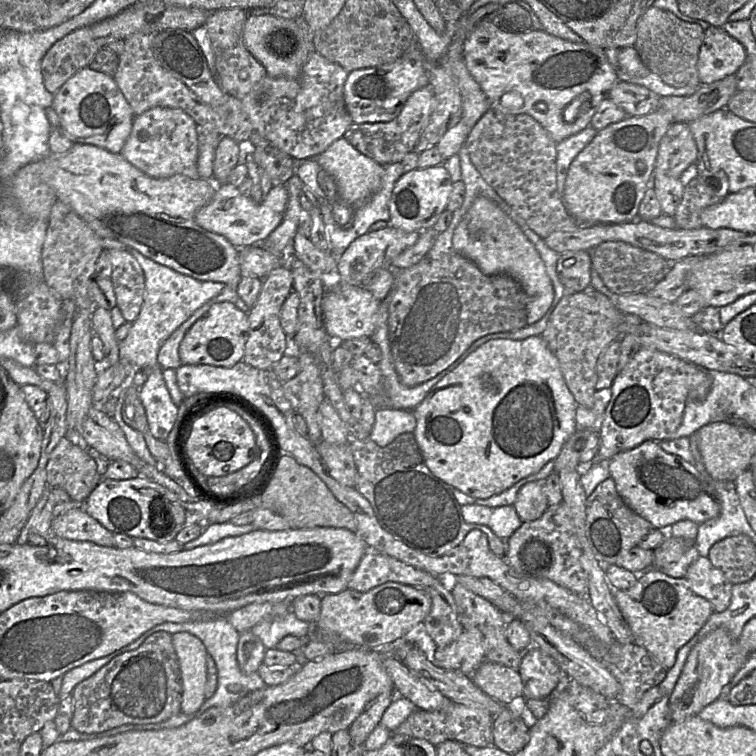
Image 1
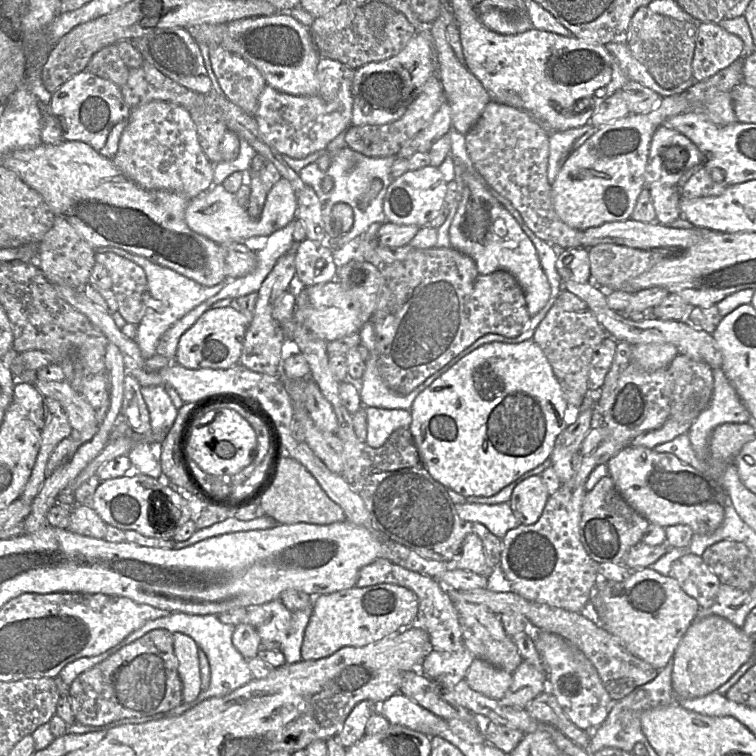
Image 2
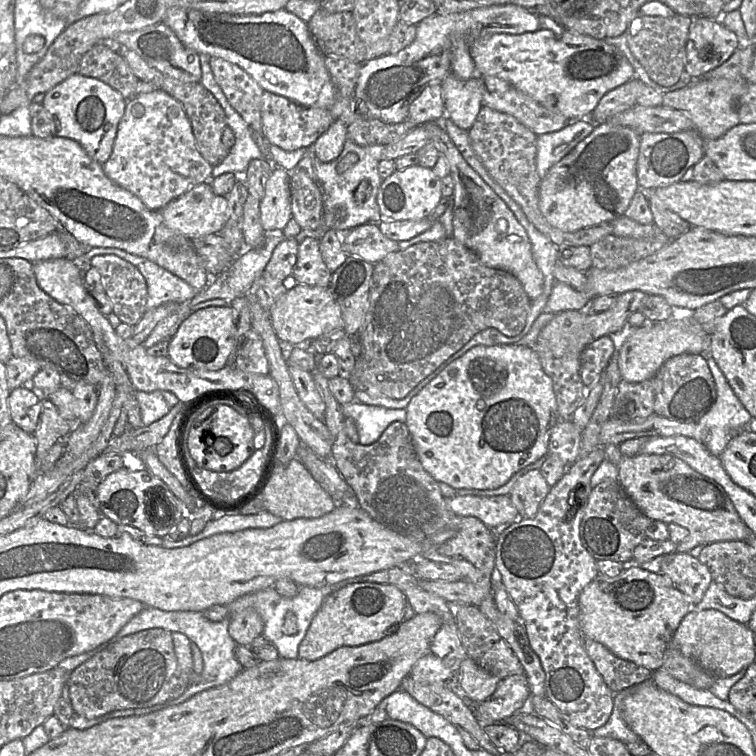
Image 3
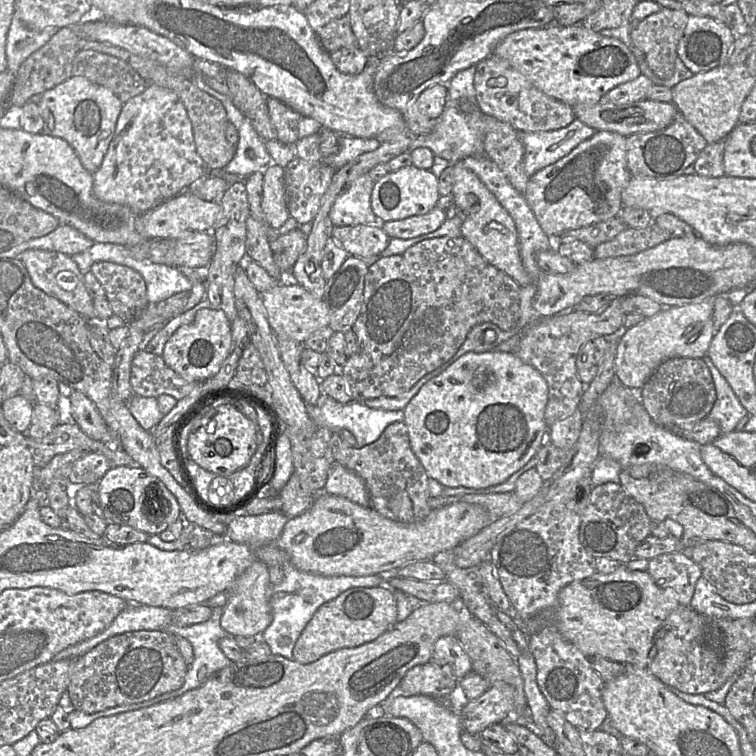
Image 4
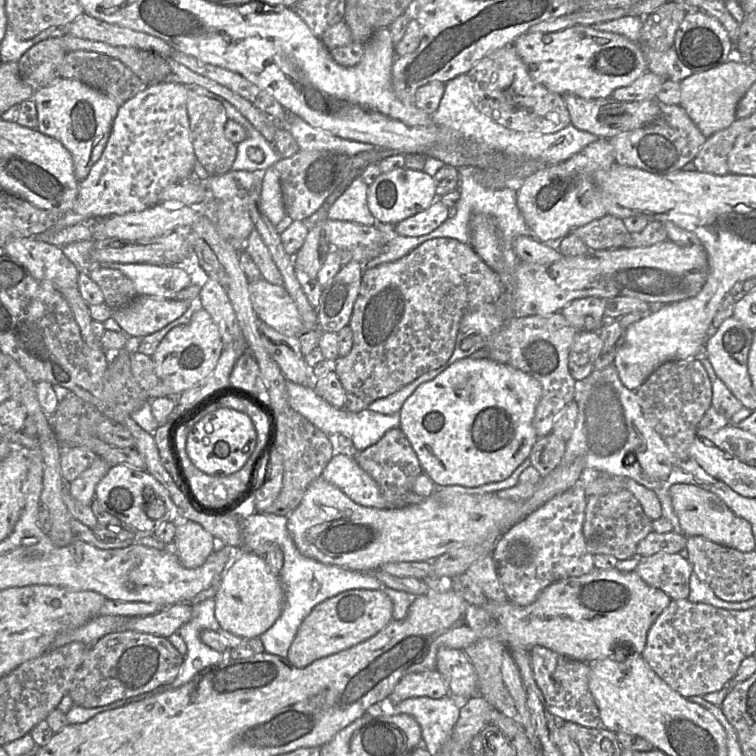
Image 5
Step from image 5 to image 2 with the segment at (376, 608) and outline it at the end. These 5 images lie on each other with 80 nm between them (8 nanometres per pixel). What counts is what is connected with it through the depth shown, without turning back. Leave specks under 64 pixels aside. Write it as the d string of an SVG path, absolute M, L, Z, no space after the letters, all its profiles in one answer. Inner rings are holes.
M395 584L352 587L316 596L313 612L304 632L301 658L304 661L326 658L343 647L365 647L414 625L418 613L417 596Z

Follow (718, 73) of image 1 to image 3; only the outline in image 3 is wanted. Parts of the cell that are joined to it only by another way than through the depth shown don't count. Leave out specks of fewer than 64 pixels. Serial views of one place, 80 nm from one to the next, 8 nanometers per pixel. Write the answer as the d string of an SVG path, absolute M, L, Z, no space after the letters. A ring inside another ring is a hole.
M693 18L686 44L685 71L699 79L722 65L738 48L738 37L720 20Z

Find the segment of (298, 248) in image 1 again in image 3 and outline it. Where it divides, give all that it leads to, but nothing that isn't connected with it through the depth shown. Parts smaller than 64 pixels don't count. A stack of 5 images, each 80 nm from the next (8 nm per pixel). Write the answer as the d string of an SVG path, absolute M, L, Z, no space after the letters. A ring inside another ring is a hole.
M307 237L298 249L297 261L292 271L292 277L298 283L328 287L332 273L326 267L320 252L320 239Z

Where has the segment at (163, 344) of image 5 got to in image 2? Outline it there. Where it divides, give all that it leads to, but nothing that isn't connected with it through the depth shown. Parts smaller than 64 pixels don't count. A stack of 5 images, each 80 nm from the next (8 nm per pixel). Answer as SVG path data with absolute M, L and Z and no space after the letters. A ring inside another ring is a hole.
M210 308L180 337L175 360L188 369L227 369L237 363L242 352L248 321L235 308Z

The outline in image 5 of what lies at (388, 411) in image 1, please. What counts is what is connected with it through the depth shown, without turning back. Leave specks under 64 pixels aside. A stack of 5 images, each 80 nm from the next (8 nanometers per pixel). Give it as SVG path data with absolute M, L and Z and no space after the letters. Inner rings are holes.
M287 381L286 389L288 394L289 406L296 412L309 420L314 426L328 436L344 435L348 437L354 445L356 452L360 452L376 444L384 434L400 426L399 413L384 415L364 409L360 412L349 412L343 408L336 408L321 398L312 387L296 384Z

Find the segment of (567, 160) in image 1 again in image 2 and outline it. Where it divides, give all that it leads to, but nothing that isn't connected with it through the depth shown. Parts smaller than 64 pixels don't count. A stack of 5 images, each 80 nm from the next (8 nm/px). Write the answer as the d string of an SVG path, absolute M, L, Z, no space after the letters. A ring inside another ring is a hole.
M588 123L582 127L549 134L547 178L551 185L571 153L591 137L596 129Z

